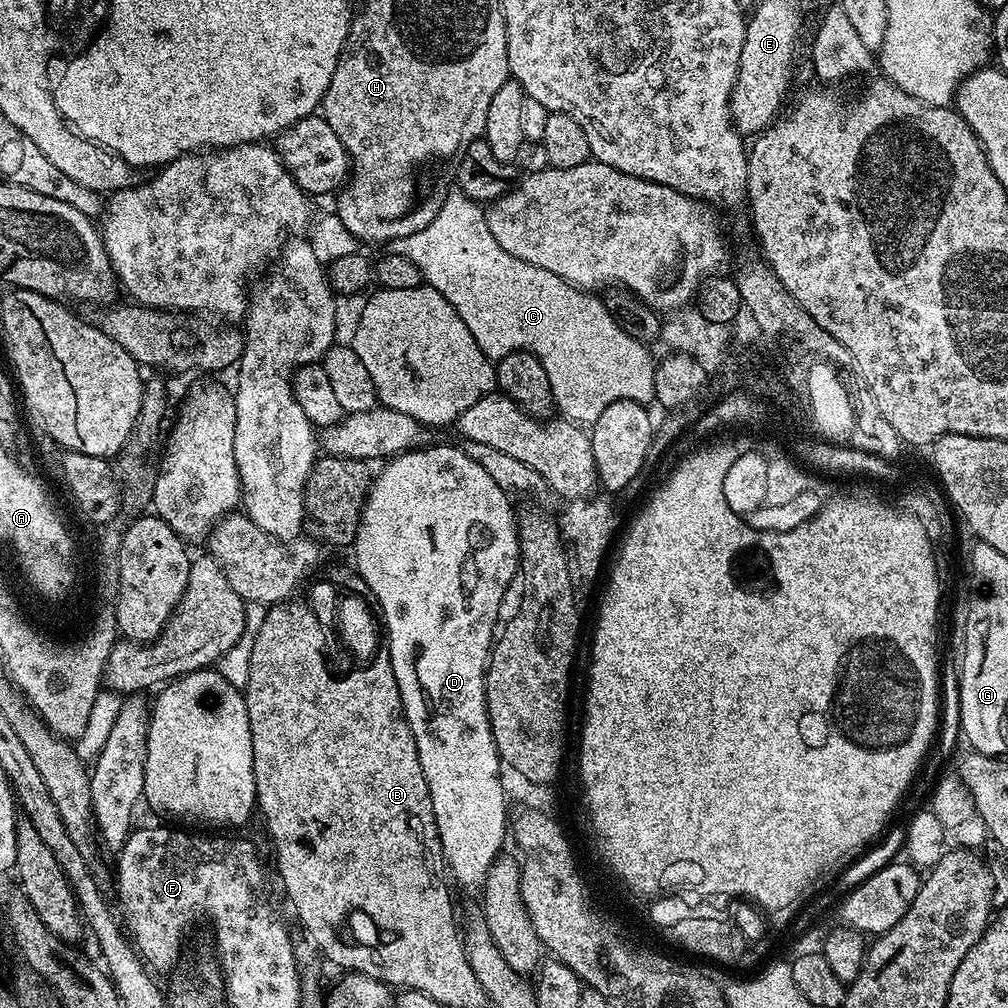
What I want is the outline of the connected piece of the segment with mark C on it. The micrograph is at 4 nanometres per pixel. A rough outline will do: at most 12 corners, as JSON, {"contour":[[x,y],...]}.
{"contour":[[459,190],[391,251],[490,361],[590,426],[658,364],[599,295],[506,254]]}

